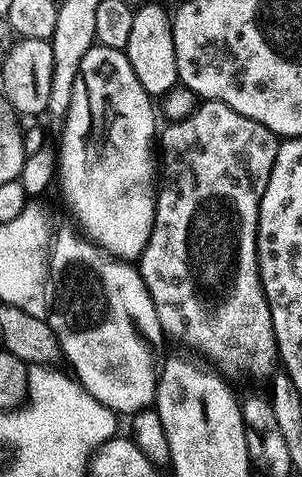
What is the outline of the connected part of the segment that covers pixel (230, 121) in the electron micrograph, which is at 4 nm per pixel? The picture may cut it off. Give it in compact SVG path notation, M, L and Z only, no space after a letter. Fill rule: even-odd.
M206 100L197 103L192 113L186 118L174 120L165 123L165 125L165 128L163 125L158 132L158 156L162 161L162 179L159 181L156 193L156 217L154 218L152 233L144 247L144 253L138 257L138 271L140 277L144 280L144 288L148 292L148 297L154 302L154 310L160 323L159 331L161 333L165 332L164 336L173 345L179 346L180 338L176 334L184 334L184 330L188 326L190 326L190 334L194 334L194 338L200 332L200 326L208 326L206 328L208 330L208 334L206 334L208 342L212 340L212 336L210 336L212 328L216 328L216 340L220 340L220 346L222 346L222 356L220 358L228 356L228 354L224 354L226 342L228 342L228 336L230 338L234 336L232 342L236 342L236 354L254 352L254 358L252 358L252 378L262 378L262 376L271 377L277 371L275 368L278 368L278 353L276 350L274 326L270 318L270 306L264 297L264 287L260 281L260 267L256 261L256 231L258 230L258 218L260 217L260 199L264 193L264 187L268 185L270 170L276 161L278 137L275 132L271 132L266 126L254 122L254 118L248 118L246 114L240 114L238 110L226 106L226 102L218 102L217 100ZM224 290L228 294L226 300L222 300L222 292ZM214 302L224 302L224 304L214 310Z

